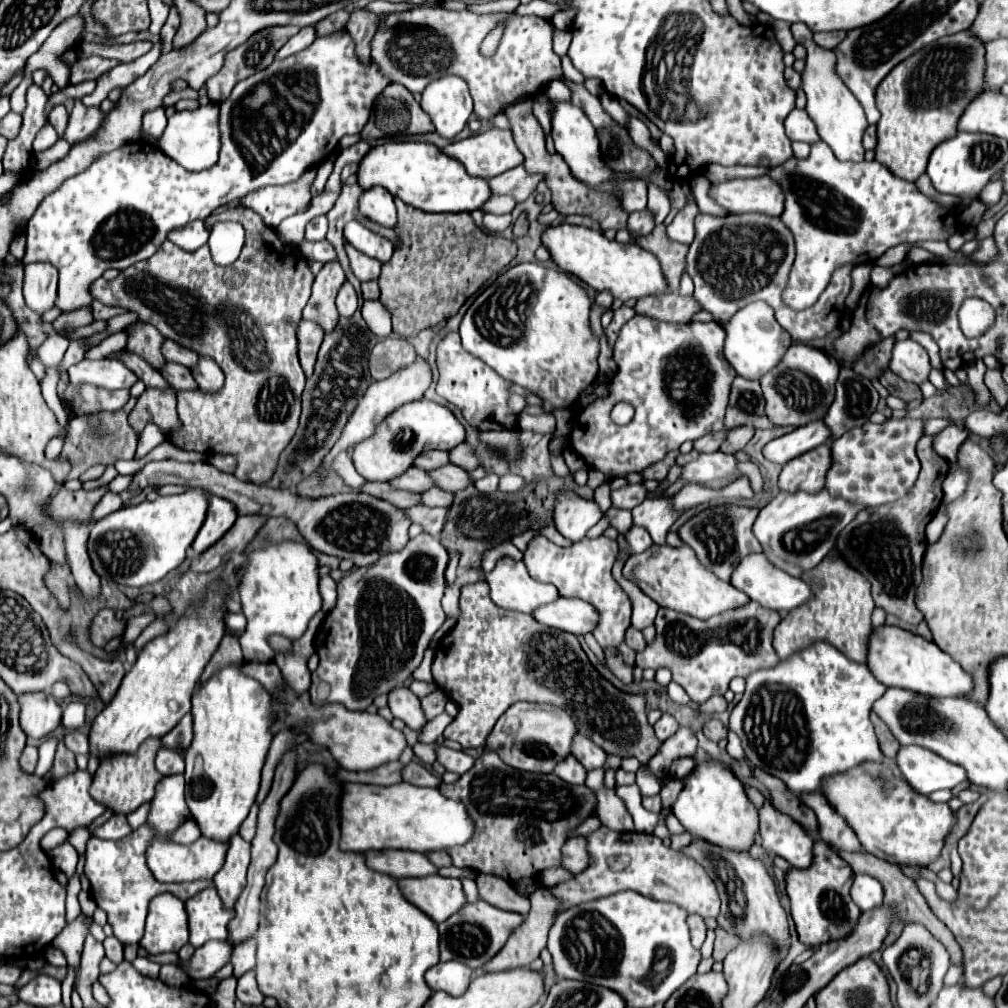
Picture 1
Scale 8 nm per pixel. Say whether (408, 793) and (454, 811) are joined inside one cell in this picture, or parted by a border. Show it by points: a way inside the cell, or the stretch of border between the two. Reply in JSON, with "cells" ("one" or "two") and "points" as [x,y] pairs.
{"cells":"one","points":[[443,808]]}

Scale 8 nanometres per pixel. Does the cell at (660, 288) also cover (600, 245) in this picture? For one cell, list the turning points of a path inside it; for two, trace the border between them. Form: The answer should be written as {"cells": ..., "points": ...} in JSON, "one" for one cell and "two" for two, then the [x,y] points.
{"cells":"one","points":[[601,245]]}

